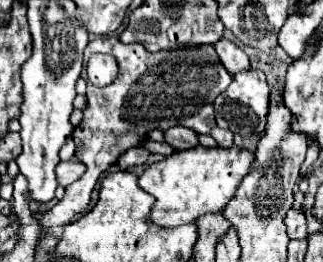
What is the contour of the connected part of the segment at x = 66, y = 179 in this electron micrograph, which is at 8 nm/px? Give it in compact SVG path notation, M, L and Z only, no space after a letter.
M72 157L70 161L60 161L56 167L56 177L62 187L68 187L82 175L84 175L84 163L80 163L76 157Z

